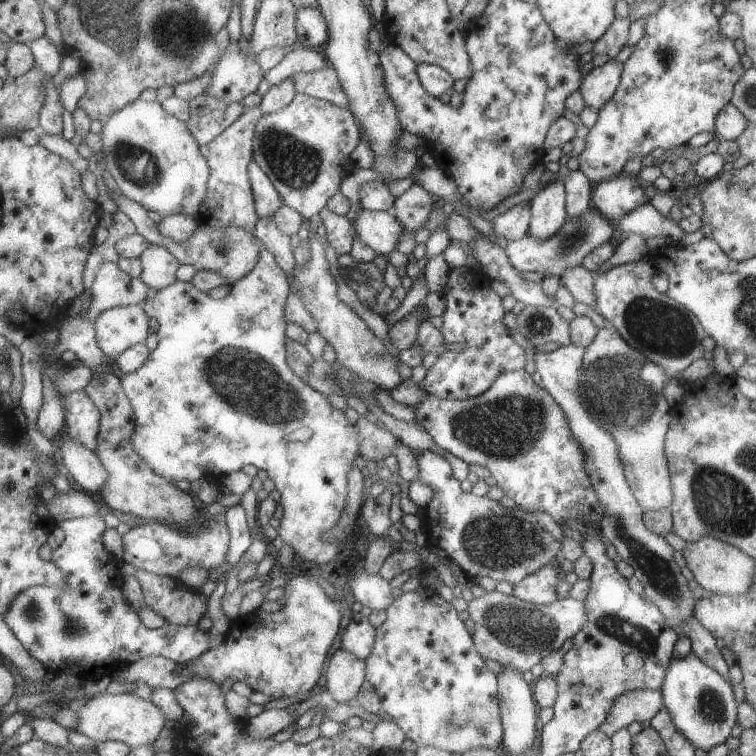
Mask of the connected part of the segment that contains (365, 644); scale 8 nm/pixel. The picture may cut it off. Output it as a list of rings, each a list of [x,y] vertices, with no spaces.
[[[356,613],[343,633],[342,647],[367,661],[372,656],[377,635],[371,617]]]

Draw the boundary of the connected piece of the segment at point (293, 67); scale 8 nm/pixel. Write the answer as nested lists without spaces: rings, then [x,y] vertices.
[[[301,46],[292,51],[276,68],[272,68],[266,74],[266,81],[270,86],[276,86],[286,82],[289,78],[300,73],[313,73],[330,66],[328,57],[321,48]]]

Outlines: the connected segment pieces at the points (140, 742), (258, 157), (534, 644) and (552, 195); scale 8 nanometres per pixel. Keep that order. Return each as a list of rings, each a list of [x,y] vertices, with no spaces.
[[[102,692],[89,699],[78,715],[79,725],[76,729],[94,738],[97,743],[122,741],[133,749],[154,746],[157,740],[166,735],[167,724],[170,722],[158,704],[132,693],[113,695]]]
[[[299,93],[290,106],[266,114],[260,120],[255,138],[255,161],[272,177],[285,202],[310,219],[316,214],[320,215],[329,206],[332,198],[343,187],[344,180],[356,172],[356,148],[360,148],[362,141],[360,120],[351,108],[342,108],[333,102]]]
[[[497,589],[486,592],[482,598],[474,597],[468,603],[468,612],[474,621],[472,638],[476,650],[484,660],[496,660],[505,668],[516,668],[524,673],[542,658],[560,650],[562,644],[574,638],[586,624],[586,606],[582,600],[566,597],[538,606],[518,598],[516,595],[505,595]]]
[[[559,177],[552,183],[544,184],[528,203],[532,214],[528,235],[536,240],[548,240],[568,218],[564,178]]]

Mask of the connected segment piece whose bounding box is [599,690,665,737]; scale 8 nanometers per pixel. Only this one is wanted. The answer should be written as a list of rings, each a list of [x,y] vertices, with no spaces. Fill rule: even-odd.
[[[639,690],[620,694],[612,704],[610,714],[599,729],[611,737],[617,730],[632,722],[641,723],[654,718],[657,712],[665,708],[661,690]]]

